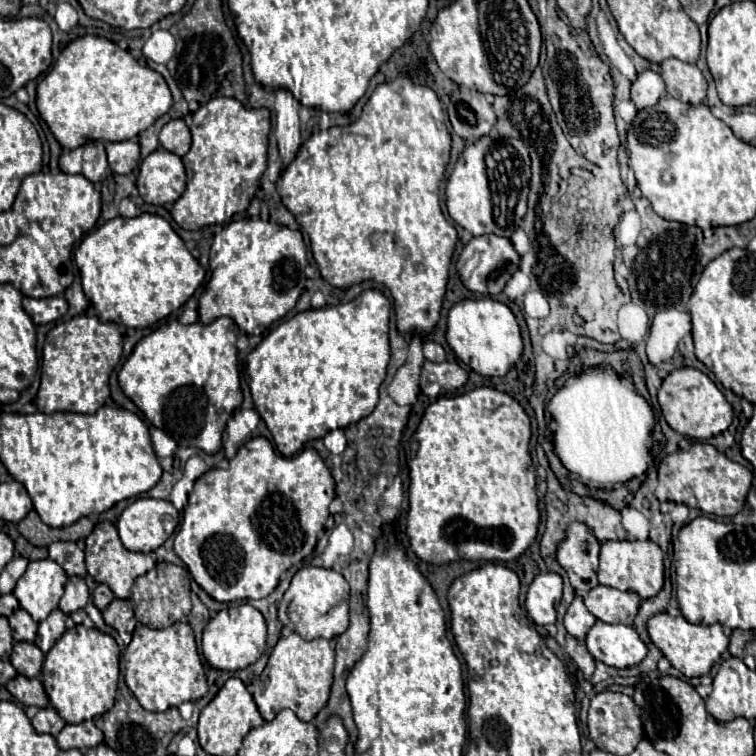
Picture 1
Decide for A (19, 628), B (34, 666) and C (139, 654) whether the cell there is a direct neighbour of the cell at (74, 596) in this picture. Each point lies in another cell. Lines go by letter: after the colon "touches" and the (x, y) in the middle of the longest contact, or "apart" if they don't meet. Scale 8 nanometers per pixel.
A: apart
B: apart
C: apart

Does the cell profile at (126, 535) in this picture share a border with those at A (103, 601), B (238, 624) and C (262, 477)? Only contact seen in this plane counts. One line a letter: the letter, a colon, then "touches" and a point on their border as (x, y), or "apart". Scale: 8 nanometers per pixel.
A: apart
B: apart
C: touches (178, 526)

